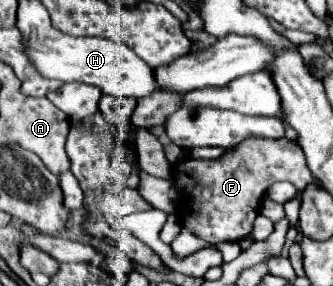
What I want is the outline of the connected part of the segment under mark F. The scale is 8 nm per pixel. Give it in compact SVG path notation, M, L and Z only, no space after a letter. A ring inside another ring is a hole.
M283 137L283 139L247 139L239 147L229 149L223 157L211 161L211 159L193 159L185 157L171 165L171 179L179 191L181 197L181 221L185 227L191 227L199 239L209 243L223 243L223 241L239 241L247 235L251 235L253 219L259 213L259 203L265 195L265 191L277 183L277 181L289 181L299 191L313 181L313 175L307 167L305 155L299 147L299 143Z

